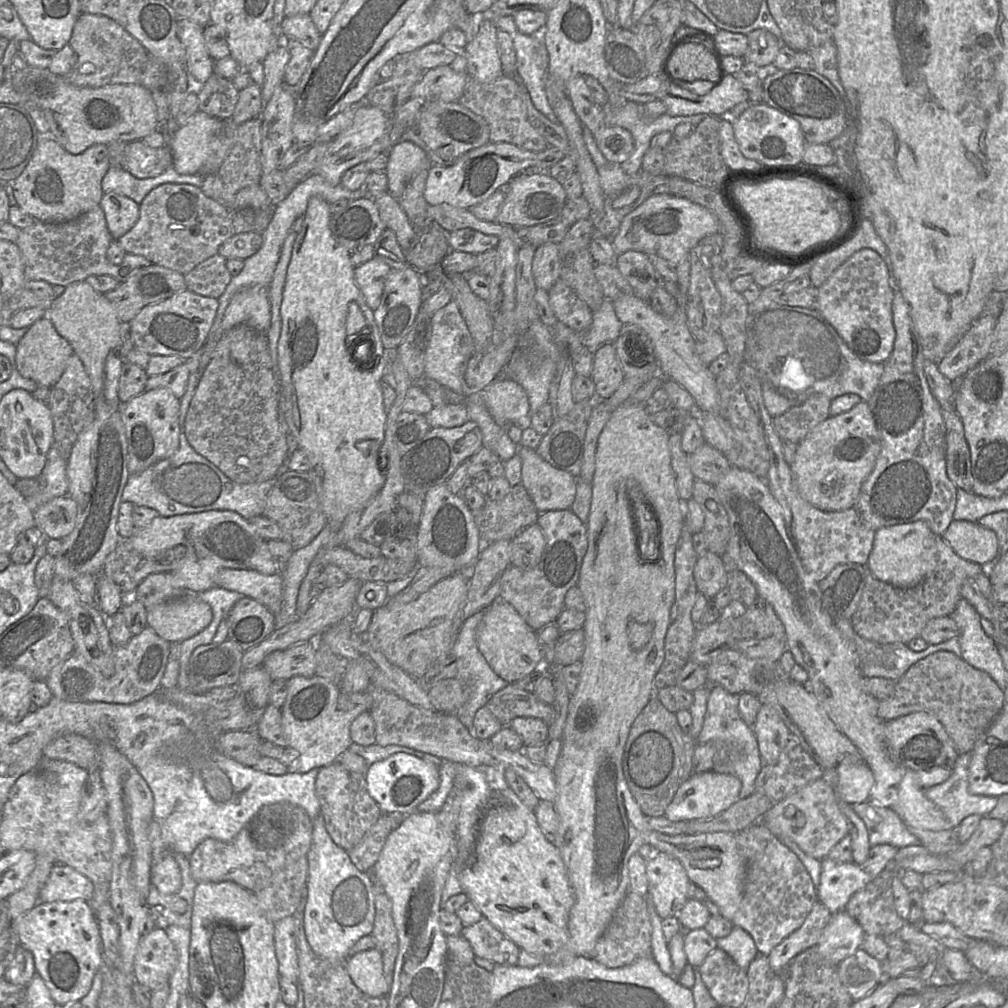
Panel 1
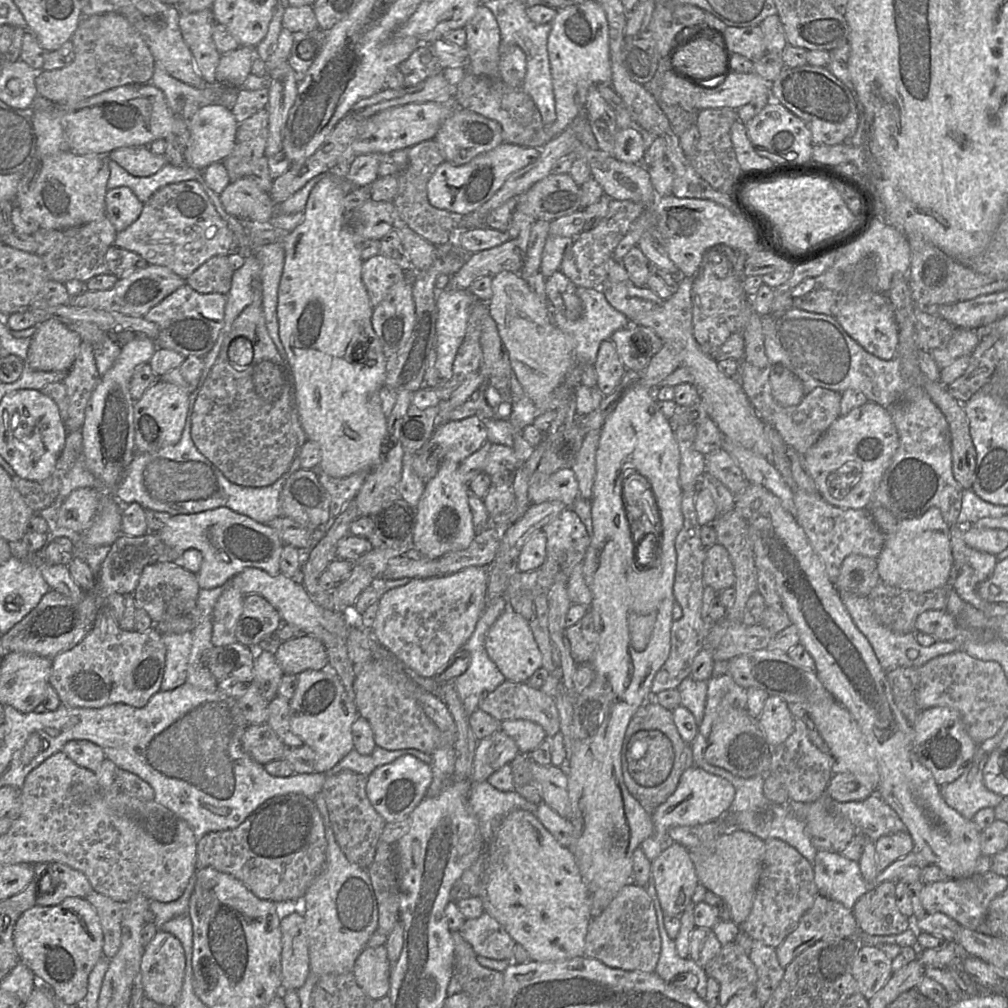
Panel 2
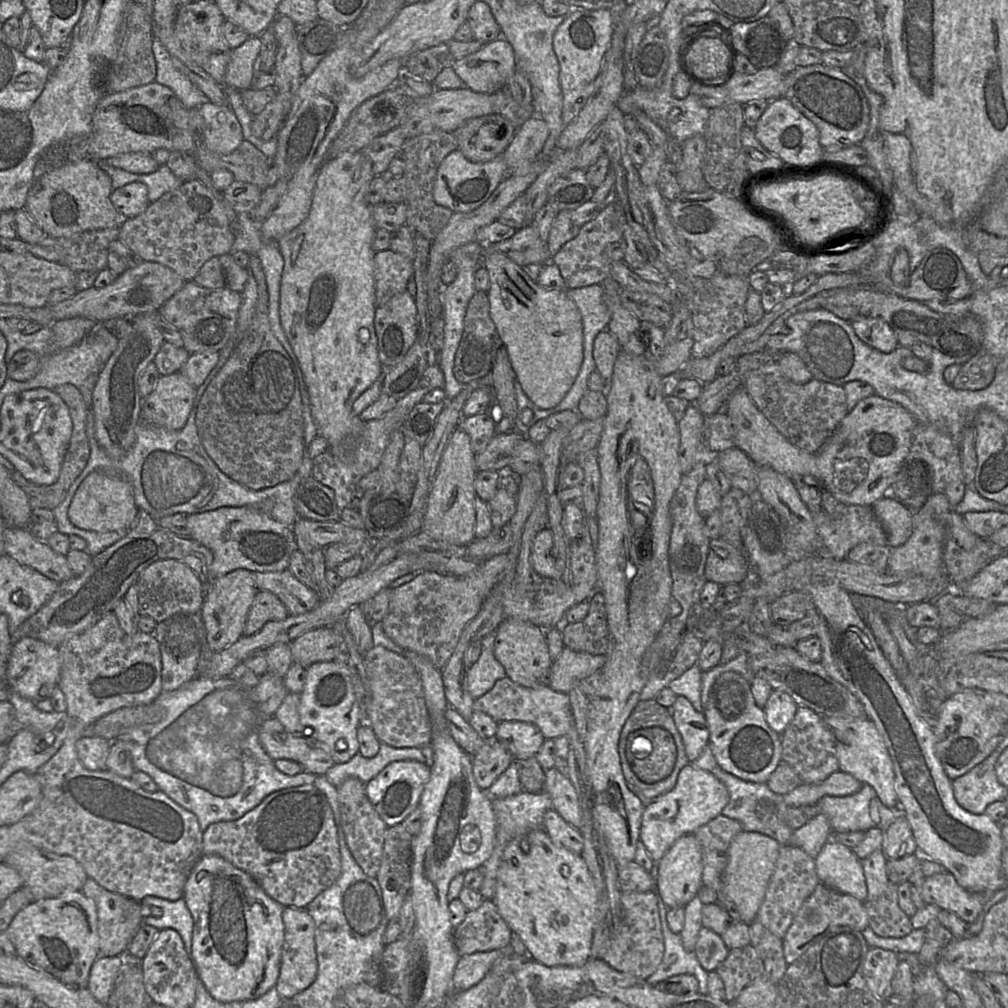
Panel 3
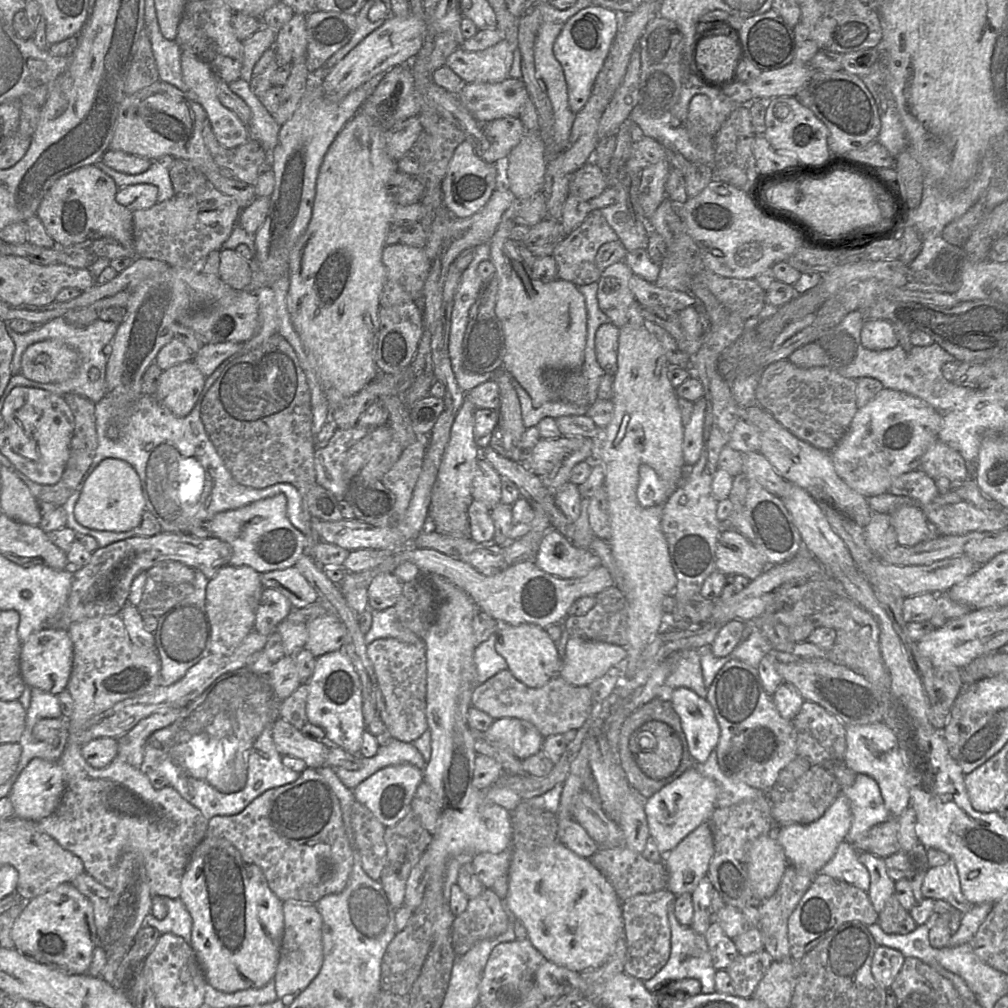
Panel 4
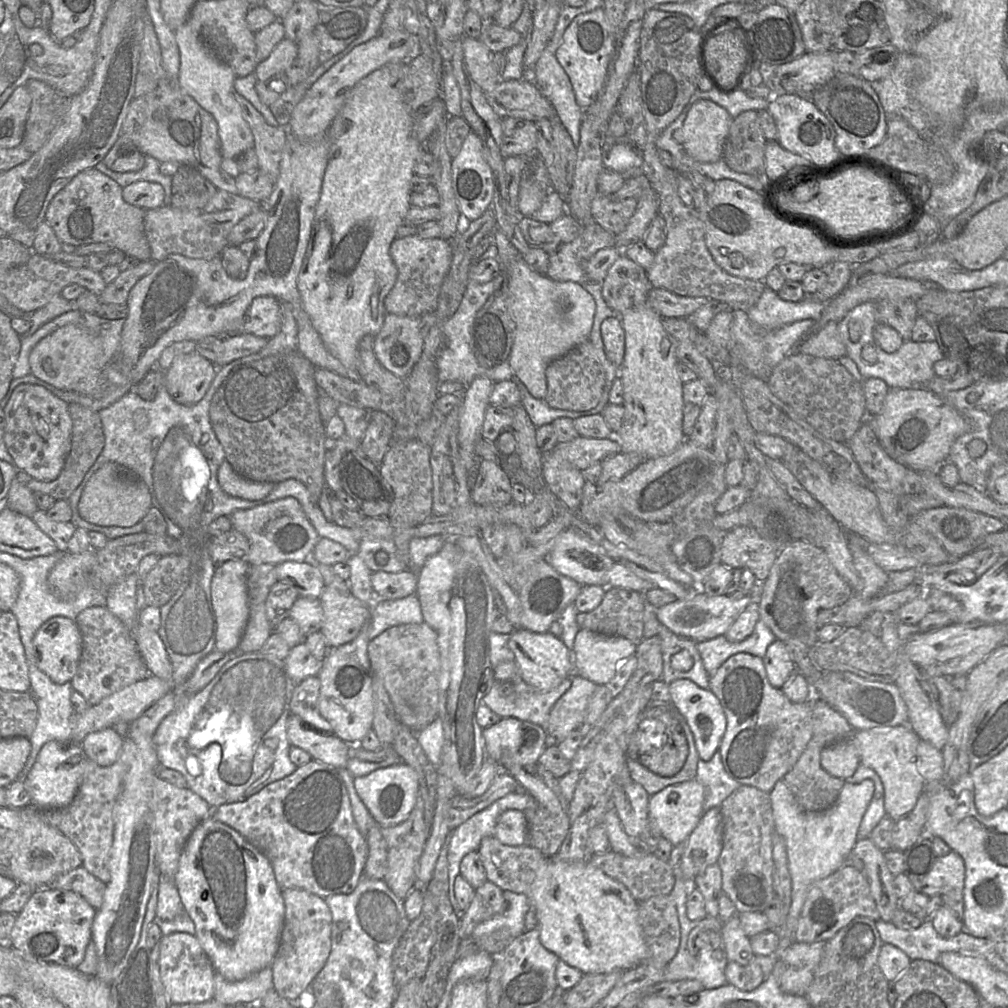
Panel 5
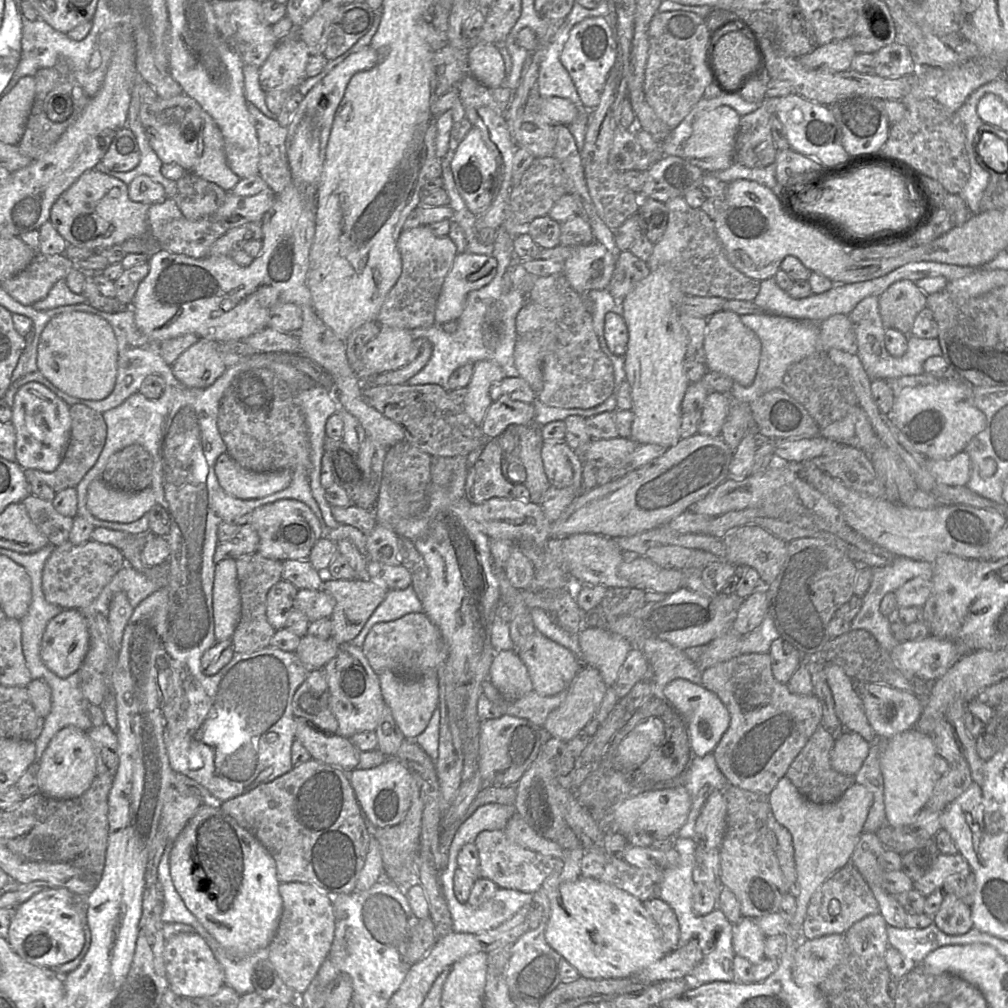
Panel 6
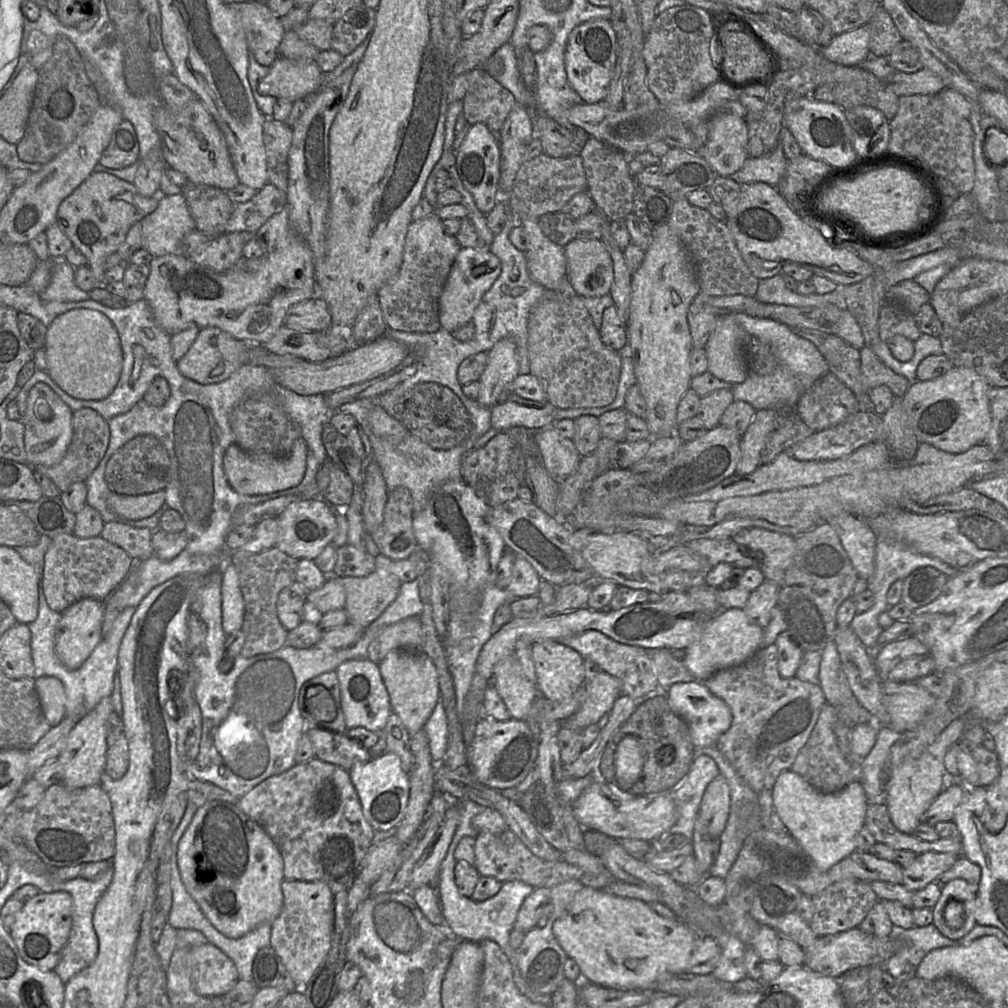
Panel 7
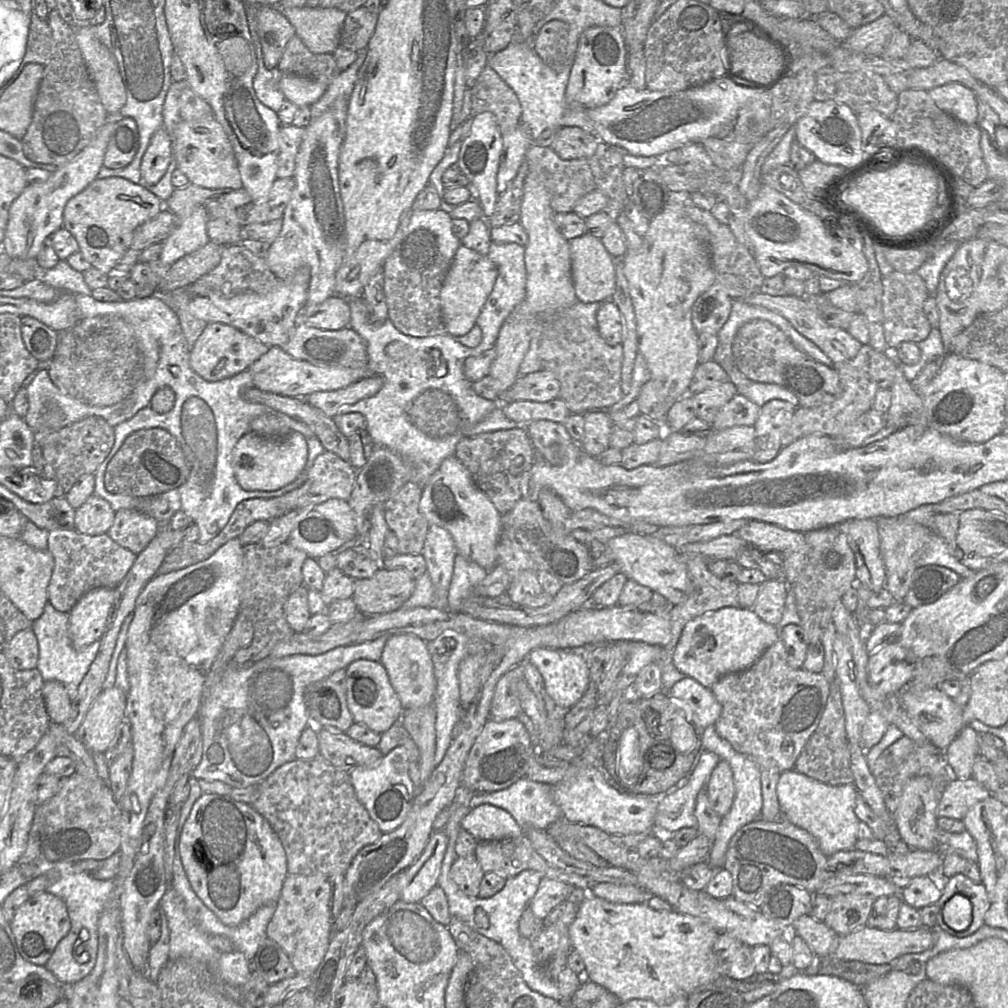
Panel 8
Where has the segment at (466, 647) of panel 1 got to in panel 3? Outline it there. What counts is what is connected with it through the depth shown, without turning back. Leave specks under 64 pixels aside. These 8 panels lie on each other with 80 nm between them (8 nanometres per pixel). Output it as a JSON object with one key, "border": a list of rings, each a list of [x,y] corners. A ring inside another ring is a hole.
{"border":[[[495,632],[485,635],[481,639],[478,659],[464,670],[463,685],[473,700],[483,696],[499,679],[507,676],[504,667],[494,656],[494,641]]]}

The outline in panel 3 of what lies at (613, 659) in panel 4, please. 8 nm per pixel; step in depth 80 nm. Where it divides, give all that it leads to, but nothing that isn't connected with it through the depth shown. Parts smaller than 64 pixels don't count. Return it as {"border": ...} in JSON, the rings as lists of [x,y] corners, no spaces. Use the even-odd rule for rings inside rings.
{"border":[[[564,646],[561,654],[550,667],[548,685],[554,691],[568,693],[569,690],[579,685],[582,679],[601,670],[605,660],[604,654],[592,655],[576,652]]]}

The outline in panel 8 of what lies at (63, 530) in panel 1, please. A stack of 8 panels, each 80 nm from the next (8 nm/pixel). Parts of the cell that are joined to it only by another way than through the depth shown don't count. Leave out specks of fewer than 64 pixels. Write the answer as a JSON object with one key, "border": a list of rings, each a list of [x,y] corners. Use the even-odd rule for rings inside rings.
{"border":[[[178,489],[152,496],[143,496],[132,510],[147,514],[157,521],[166,524],[171,516],[181,510],[180,493]]]}

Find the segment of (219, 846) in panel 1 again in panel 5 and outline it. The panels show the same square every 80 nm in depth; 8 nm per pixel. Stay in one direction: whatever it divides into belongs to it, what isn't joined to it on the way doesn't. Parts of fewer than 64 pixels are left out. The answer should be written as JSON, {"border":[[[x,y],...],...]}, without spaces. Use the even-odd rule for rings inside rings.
{"border":[[[312,759],[297,767],[289,776],[263,787],[245,801],[223,804],[213,809],[211,817],[238,831],[268,858],[281,890],[302,889],[323,898],[351,893],[363,875],[368,846],[365,835],[355,822],[339,769]]]}

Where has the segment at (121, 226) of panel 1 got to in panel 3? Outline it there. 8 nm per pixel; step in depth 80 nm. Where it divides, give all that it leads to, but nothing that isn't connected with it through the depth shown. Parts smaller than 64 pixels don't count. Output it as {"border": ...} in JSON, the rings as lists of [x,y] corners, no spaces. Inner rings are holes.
{"border":[[[132,182],[113,190],[110,200],[122,220],[138,216],[150,204],[147,186],[139,182]]]}

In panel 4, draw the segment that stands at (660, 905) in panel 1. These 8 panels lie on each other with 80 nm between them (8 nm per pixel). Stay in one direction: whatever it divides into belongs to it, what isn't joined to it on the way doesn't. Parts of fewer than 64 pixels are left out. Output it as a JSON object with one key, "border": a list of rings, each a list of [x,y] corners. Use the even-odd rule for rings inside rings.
{"border":[[[706,821],[663,857],[668,877],[666,889],[676,897],[692,894],[706,876],[713,854],[713,836]]]}

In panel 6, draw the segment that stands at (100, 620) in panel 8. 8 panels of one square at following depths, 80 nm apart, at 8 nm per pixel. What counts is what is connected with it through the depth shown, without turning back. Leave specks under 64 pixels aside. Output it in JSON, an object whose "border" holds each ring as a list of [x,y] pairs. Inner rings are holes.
{"border":[[[65,609],[52,618],[43,633],[40,656],[45,666],[60,678],[78,671],[88,650],[89,630],[79,609]]]}

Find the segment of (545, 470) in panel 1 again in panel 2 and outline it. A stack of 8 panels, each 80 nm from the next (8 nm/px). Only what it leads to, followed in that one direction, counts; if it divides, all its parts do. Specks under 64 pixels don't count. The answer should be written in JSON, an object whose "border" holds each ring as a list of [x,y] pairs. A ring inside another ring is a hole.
{"border":[[[572,468],[560,469],[550,474],[542,483],[533,484],[529,489],[532,504],[558,500],[572,507],[578,497],[579,482]]]}

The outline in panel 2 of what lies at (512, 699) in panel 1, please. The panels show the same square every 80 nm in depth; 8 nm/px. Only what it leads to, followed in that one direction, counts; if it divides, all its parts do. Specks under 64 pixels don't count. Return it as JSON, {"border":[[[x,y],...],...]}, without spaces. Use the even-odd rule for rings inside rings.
{"border":[[[505,680],[479,702],[478,709],[491,715],[499,722],[522,719],[537,723],[544,729],[547,737],[553,737],[560,732],[559,714],[555,699],[540,689],[531,688],[525,683]]]}

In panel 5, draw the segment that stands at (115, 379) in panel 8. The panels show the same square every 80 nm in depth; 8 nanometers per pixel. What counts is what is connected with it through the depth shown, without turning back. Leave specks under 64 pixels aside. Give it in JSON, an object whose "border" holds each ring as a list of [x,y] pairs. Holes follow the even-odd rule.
{"border":[[[75,325],[60,327],[42,338],[29,355],[31,374],[55,388],[100,398],[106,389],[104,357],[99,339]]]}

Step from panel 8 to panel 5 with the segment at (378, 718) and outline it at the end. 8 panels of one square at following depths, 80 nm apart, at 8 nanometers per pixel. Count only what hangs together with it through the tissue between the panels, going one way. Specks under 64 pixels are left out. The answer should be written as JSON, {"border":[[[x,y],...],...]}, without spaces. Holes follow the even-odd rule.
{"border":[[[370,619],[353,641],[329,649],[317,674],[320,681],[318,710],[332,727],[327,728],[328,735],[335,735],[351,746],[357,746],[367,732],[372,730],[374,699],[373,671],[367,653],[369,622]]]}

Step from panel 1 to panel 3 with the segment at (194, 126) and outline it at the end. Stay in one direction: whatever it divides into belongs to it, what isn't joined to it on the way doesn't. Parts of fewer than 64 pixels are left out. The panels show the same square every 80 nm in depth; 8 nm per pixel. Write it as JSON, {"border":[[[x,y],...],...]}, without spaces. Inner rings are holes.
{"border":[[[208,102],[199,109],[205,123],[203,141],[206,148],[221,155],[233,152],[244,137],[242,127],[230,106]]]}

